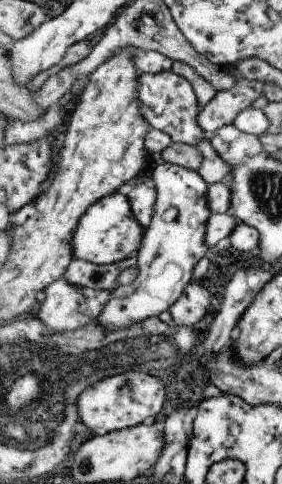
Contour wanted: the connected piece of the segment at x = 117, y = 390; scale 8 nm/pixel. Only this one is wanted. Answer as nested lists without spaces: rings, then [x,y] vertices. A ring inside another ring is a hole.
[[[128,371],[96,383],[79,397],[82,409],[82,422],[98,436],[113,433],[115,430],[132,428],[146,423],[148,417],[160,415],[166,403],[164,385],[151,373]]]

